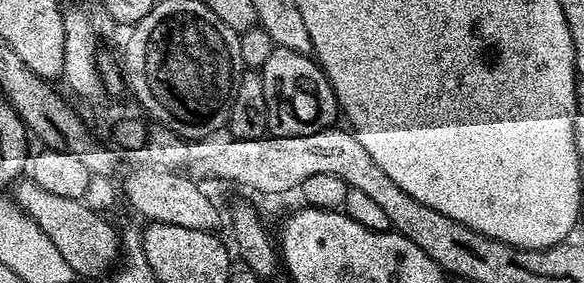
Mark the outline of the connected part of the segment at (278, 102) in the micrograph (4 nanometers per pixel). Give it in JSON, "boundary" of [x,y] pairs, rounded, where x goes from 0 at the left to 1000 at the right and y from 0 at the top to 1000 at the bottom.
{"boundary":[[[471,163],[449,223],[452,360],[459,360],[455,449],[466,481],[519,481],[567,449],[580,420],[579,350],[565,300],[565,279],[551,251],[543,208],[514,191],[507,177]]]}

